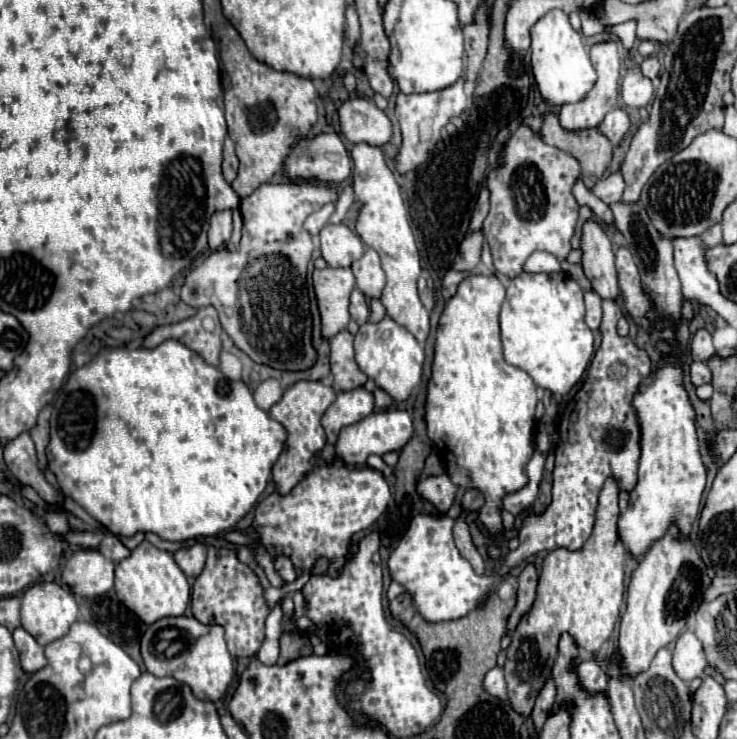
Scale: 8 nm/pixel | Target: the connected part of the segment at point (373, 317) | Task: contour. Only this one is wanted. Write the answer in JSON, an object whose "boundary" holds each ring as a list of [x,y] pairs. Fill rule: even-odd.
{"boundary":[[[374,298],[370,301],[370,322],[379,322],[386,315],[385,308],[379,298]]]}

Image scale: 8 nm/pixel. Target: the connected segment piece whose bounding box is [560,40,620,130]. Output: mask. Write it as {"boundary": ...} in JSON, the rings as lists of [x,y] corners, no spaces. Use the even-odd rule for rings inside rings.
{"boundary":[[[606,40],[606,42],[598,42],[590,48],[590,58],[592,64],[596,68],[598,80],[594,84],[594,88],[580,100],[574,104],[564,104],[560,110],[560,124],[564,130],[582,130],[582,128],[594,128],[602,122],[602,118],[614,108],[616,98],[618,98],[618,80],[620,80],[620,54],[618,54],[618,46],[614,40]]]}

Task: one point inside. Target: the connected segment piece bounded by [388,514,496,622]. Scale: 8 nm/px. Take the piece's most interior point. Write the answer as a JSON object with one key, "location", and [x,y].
{"location":[426,562]}

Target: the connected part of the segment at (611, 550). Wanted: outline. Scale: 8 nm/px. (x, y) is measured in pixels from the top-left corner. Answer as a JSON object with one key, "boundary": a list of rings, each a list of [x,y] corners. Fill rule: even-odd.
{"boundary":[[[610,476],[600,492],[596,524],[590,540],[576,552],[556,548],[544,558],[538,580],[538,596],[530,612],[524,614],[512,632],[512,644],[506,650],[506,682],[512,708],[522,716],[530,716],[536,696],[550,678],[550,668],[558,652],[558,636],[566,630],[574,636],[580,648],[598,652],[600,646],[610,638],[616,620],[620,618],[620,606],[624,602],[626,546],[618,534],[618,494],[620,486]]]}

